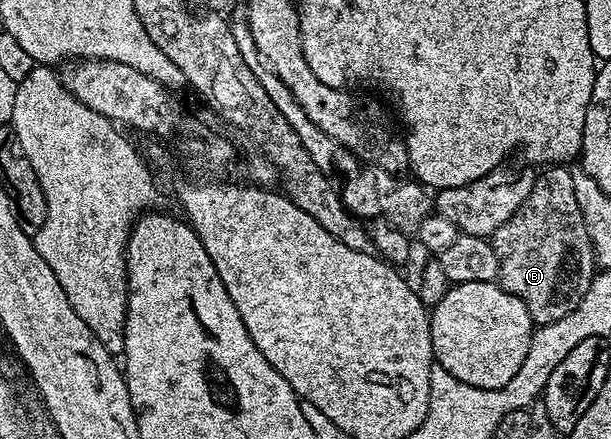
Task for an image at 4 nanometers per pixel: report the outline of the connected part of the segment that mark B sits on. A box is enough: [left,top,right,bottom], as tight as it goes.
[491,167,593,326]

